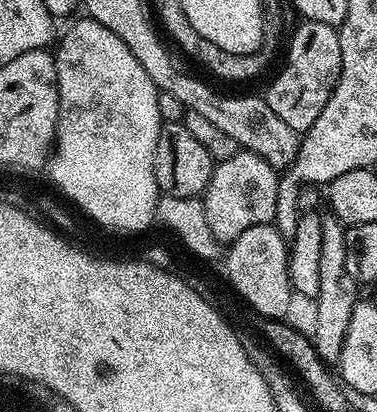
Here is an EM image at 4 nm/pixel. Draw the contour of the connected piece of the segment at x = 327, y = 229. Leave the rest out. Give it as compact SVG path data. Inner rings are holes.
M331 214L320 216L322 222L322 255L318 269L318 294L314 298L316 304L316 321L310 327L312 344L318 354L326 362L340 359L342 342L346 338L346 326L350 326L350 314L358 299L358 282L350 274L346 266L346 228L340 219Z

